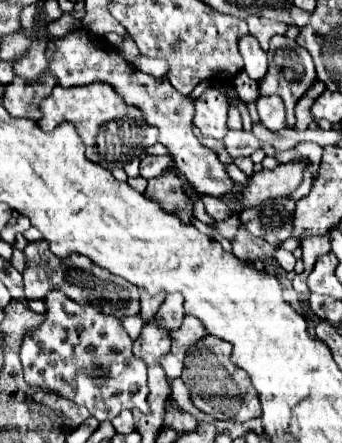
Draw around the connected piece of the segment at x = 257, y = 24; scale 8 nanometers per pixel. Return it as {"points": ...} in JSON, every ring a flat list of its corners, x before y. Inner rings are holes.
{"points":[[250,16,246,18,246,24,250,28,250,34,260,42,260,48,266,50,268,42,272,36,276,34,286,34,288,26,284,22,278,20,270,20,270,18,260,18,260,16]]}

